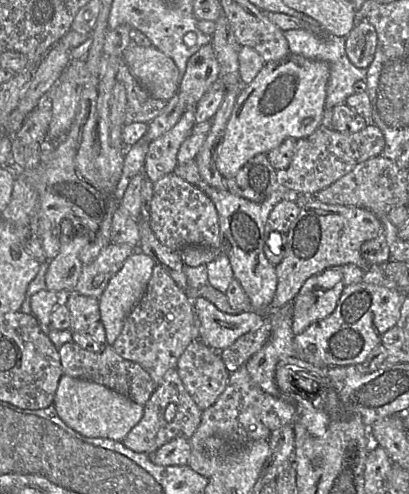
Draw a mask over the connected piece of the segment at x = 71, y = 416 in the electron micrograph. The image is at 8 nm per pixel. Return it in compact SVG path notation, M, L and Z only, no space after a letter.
M63 374L59 380L53 405L58 416L83 436L122 441L141 420L144 406L101 384Z

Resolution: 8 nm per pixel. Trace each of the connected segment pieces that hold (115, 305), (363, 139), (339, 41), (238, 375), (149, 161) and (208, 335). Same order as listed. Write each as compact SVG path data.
M136 249L124 262L122 268L110 279L99 298L100 320L105 328L106 344L113 345L121 333L125 319L146 291L155 264L150 256Z
M372 123L356 133L341 133L320 125L310 136L296 140L292 161L288 168L277 170L277 181L299 194L314 195L351 172L359 163L381 155L384 147L384 135Z
M305 29L286 30L284 31L284 36L292 54L298 54L307 59L323 61L329 65L330 75L327 84L326 109L345 103L348 97L355 93L354 84L366 79L367 69L354 66L347 56L346 38L335 35L321 38Z
M245 365L230 373L225 390L213 405L202 412L200 425L189 439L190 468L210 478L229 456L243 446L253 441L269 439L271 430L261 421L261 408L266 394L251 379Z
M189 107L180 120L166 133L150 142L144 163L144 175L155 183L165 175L173 173L177 155L195 122L195 108Z
M202 296L195 299L194 309L199 321L199 339L219 352L264 322L264 315L260 312L250 310L237 314L225 313Z

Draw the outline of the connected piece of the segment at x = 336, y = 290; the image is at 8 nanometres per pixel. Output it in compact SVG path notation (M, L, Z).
M334 266L309 277L293 300L294 335L329 316L344 289L342 266Z

